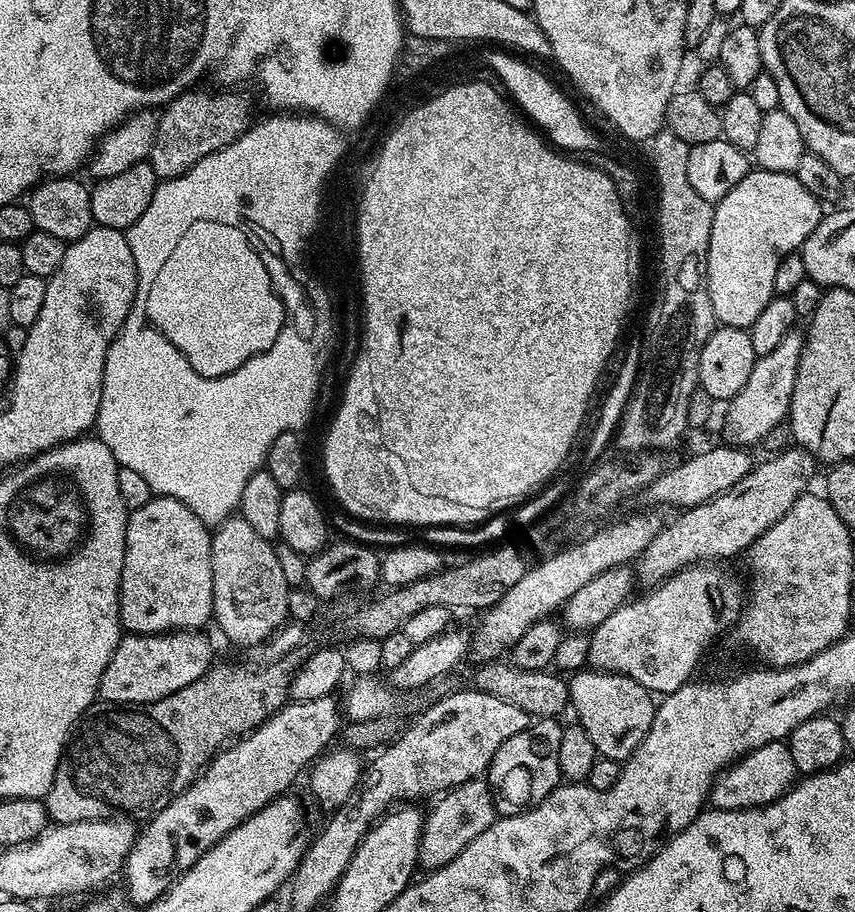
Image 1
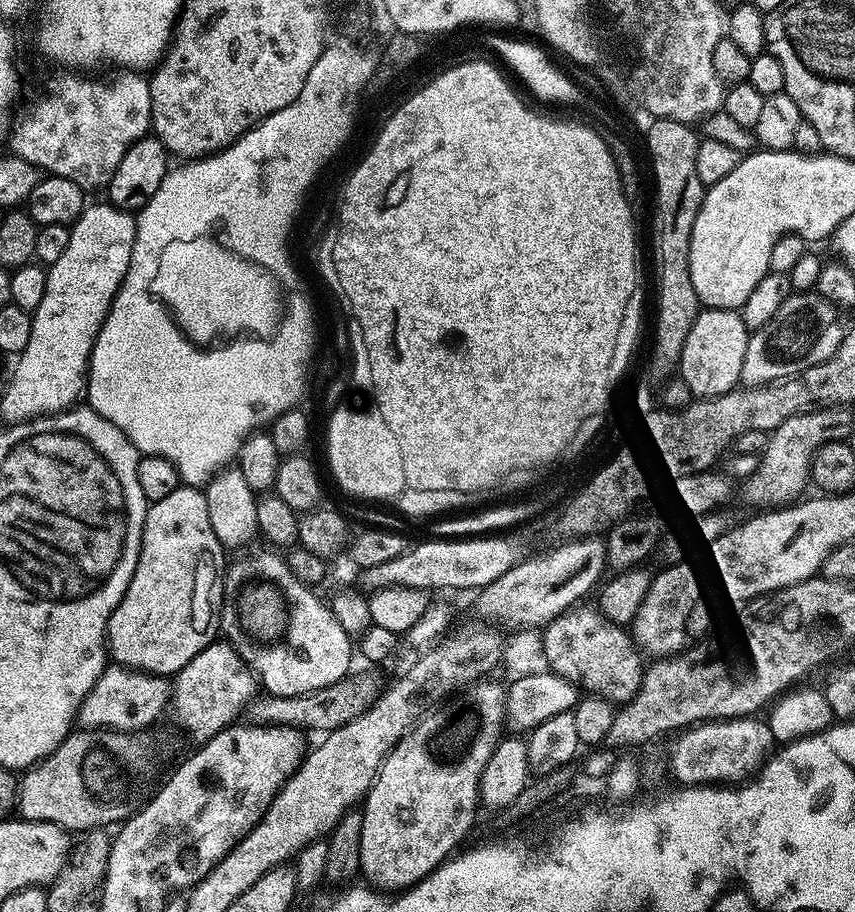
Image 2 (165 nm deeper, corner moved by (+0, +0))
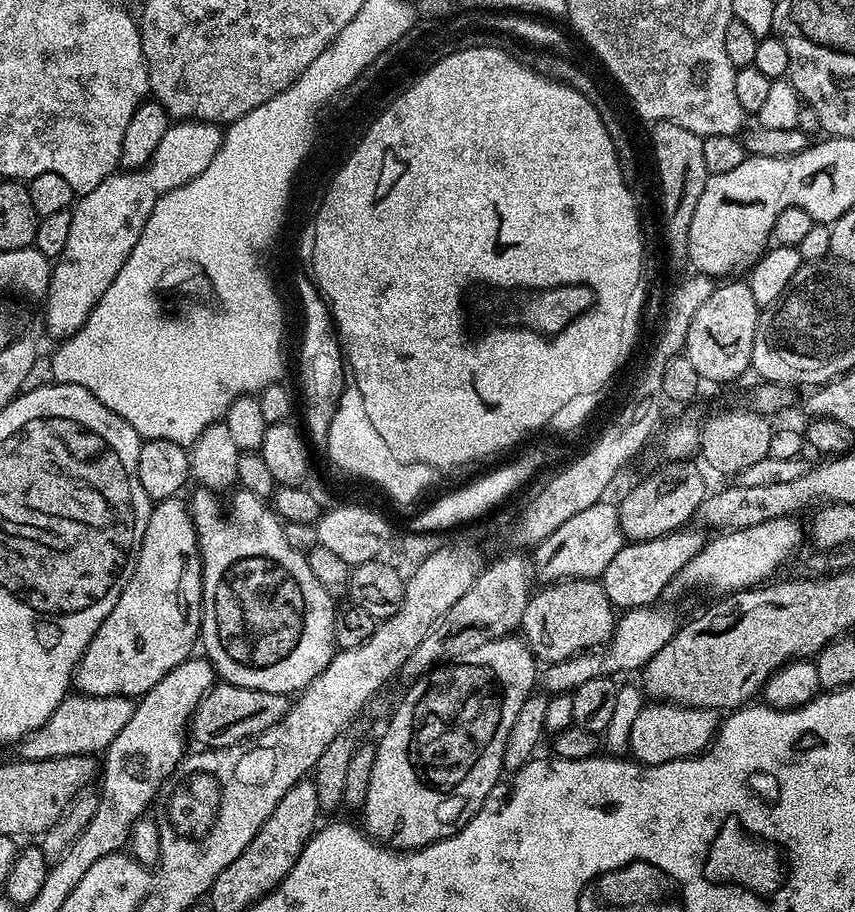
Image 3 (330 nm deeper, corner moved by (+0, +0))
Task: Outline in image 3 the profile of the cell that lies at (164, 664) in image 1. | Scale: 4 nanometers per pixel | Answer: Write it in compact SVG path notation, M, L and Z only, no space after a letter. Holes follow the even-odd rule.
M69 694L39 728L19 741L21 760L45 760L47 756L100 754L118 738L118 730L130 722L134 704L126 696L86 696Z

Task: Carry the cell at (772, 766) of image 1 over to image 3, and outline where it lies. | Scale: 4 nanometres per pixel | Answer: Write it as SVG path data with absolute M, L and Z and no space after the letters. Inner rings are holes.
M667 702L645 703L630 730L628 747L631 755L641 764L661 764L687 756L699 756L713 743L718 731L716 716L717 713L710 708L687 708Z

